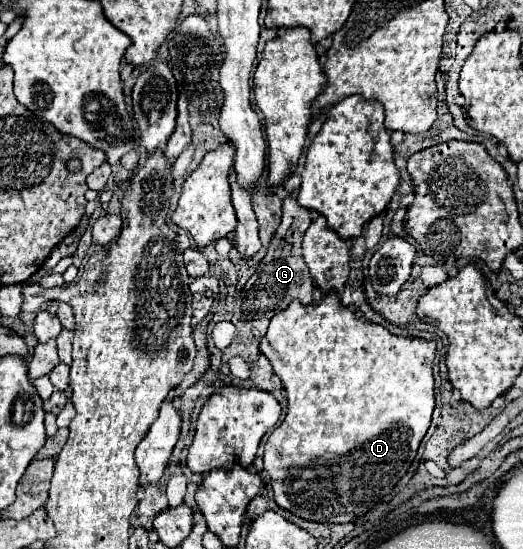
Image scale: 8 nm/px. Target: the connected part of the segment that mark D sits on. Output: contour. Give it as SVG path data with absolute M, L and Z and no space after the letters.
M327 294L319 304L311 304L311 306L303 306L299 300L293 300L289 304L287 310L275 314L269 322L269 330L263 336L259 350L265 354L265 358L271 362L273 372L281 378L283 388L287 392L287 416L281 422L281 426L277 426L267 444L265 444L265 470L271 476L271 484L273 484L273 492L275 492L275 502L279 508L303 518L303 520L311 520L311 522L323 522L323 524L349 524L353 520L357 520L359 516L367 514L383 496L387 496L393 486L405 476L405 472L409 470L417 448L431 424L431 414L435 408L435 398L433 398L433 358L435 358L435 342L427 342L421 338L401 338L401 336L393 336L391 332L387 332L383 326L379 324L371 324L363 318L357 318L357 314L349 308L343 308L337 294Z

